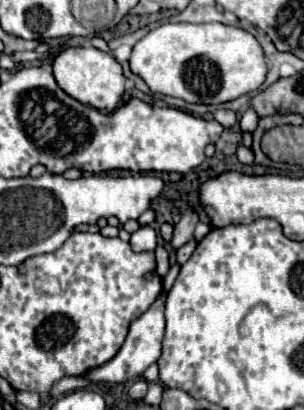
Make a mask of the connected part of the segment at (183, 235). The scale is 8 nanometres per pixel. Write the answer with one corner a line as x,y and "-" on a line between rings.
185,213
181,217
181,221
175,225
175,233
173,233
173,249
179,249
181,245
185,245
189,239
193,239
193,229
199,221
199,215
197,213

